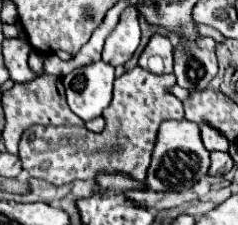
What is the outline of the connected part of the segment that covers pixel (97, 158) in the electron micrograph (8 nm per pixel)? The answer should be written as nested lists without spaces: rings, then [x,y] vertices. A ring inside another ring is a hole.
[[[134,67],[126,71],[122,77],[114,81],[114,99],[104,109],[106,127],[102,133],[92,133],[86,127],[44,127],[34,125],[30,127],[20,141],[20,161],[22,167],[30,173],[30,177],[44,179],[52,185],[66,185],[74,179],[92,179],[98,171],[124,171],[138,181],[146,179],[146,171],[150,165],[150,155],[154,151],[154,143],[158,137],[158,127],[166,119],[184,119],[184,105],[176,99],[168,89],[176,85],[174,73],[170,75],[154,75],[142,67]]]

